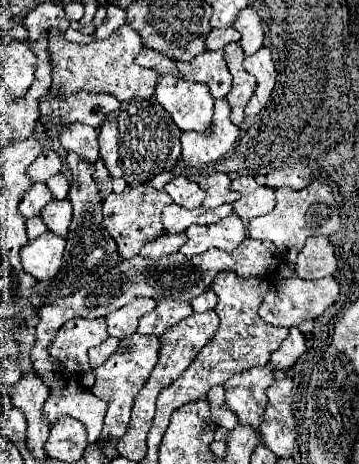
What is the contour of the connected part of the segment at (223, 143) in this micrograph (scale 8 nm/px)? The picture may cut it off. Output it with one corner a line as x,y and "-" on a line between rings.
227,99
215,101
213,125
215,125
215,129
209,137
195,133
195,131
185,131
181,135
181,147
183,147
181,157
189,167
201,169
203,165
219,159
233,147
233,143
239,135
239,129
229,121

